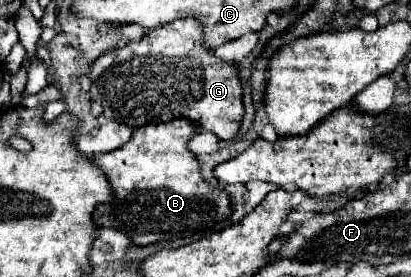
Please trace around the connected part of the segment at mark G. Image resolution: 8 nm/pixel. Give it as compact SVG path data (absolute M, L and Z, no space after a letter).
M191 17L155 27L141 41L137 43L131 41L123 47L117 47L101 55L95 61L89 79L93 79L89 97L103 105L103 115L107 119L115 119L133 127L149 123L167 123L175 117L185 117L197 123L201 131L211 131L219 139L229 141L237 135L245 113L239 69L233 63L215 57L213 51L209 51L203 45L203 33L199 33L199 21L191 21Z

